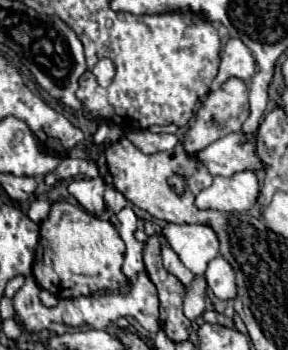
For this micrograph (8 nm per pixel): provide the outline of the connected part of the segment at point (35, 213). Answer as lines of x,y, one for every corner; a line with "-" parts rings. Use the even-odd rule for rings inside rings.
32,201
30,205
30,211
28,211
28,217
34,221
34,223
42,223
46,217
48,217
48,211
50,211
50,201

